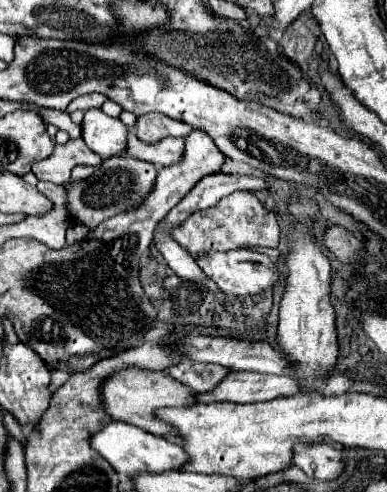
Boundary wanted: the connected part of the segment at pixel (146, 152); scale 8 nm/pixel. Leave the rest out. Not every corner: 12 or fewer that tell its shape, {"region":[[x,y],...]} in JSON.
{"region":[[129,131],[131,157],[165,167],[179,161],[183,139],[163,137],[145,143]]}

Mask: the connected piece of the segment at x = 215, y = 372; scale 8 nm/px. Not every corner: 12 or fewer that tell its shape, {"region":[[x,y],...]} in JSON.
{"region":[[181,359],[167,371],[193,391],[211,391],[227,373],[221,365]]}

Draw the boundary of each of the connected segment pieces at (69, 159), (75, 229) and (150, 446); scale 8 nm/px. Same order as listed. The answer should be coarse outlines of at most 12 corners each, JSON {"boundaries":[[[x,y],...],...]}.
{"boundaries":[[[83,139],[55,147],[51,159],[33,163],[39,181],[63,185],[75,165],[99,165]],[[69,225],[67,245],[75,245],[87,237],[81,225]],[[121,421],[89,443],[125,475],[179,469],[183,447]]]}

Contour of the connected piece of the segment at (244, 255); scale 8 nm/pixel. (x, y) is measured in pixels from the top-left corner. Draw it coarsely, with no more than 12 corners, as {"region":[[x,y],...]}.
{"region":[[257,251],[203,253],[199,267],[227,295],[279,285],[275,261]]}

